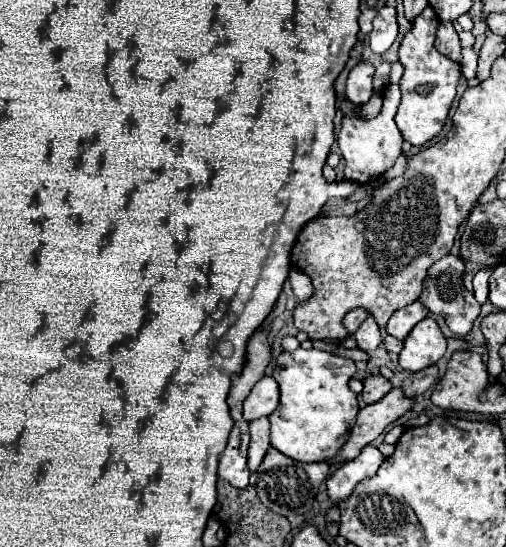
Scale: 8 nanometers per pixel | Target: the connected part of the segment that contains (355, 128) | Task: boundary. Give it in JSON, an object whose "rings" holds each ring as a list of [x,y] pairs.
{"rings":[[[391,83],[389,87],[383,89],[383,109],[375,119],[371,121],[365,121],[359,117],[343,119],[343,127],[339,133],[339,149],[345,159],[345,179],[355,183],[369,183],[371,177],[381,175],[393,167],[393,163],[401,155],[401,143],[403,143],[403,137],[393,121],[399,101],[401,101],[399,85]]]}

